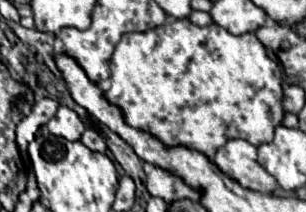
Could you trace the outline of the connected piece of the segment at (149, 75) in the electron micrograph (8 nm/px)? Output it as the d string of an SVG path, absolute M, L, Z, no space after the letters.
M169 20L147 32L123 34L111 60L111 88L107 100L119 106L129 126L151 132L167 146L189 146L213 158L227 140L243 138L253 146L271 142L275 128L283 122L281 68L267 56L255 34L233 36L217 24L197 26L191 20Z

